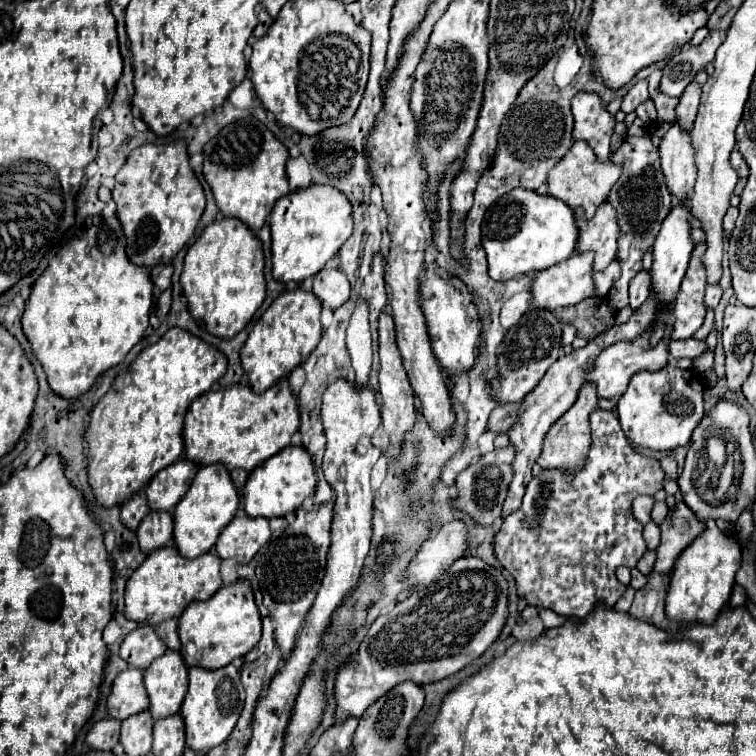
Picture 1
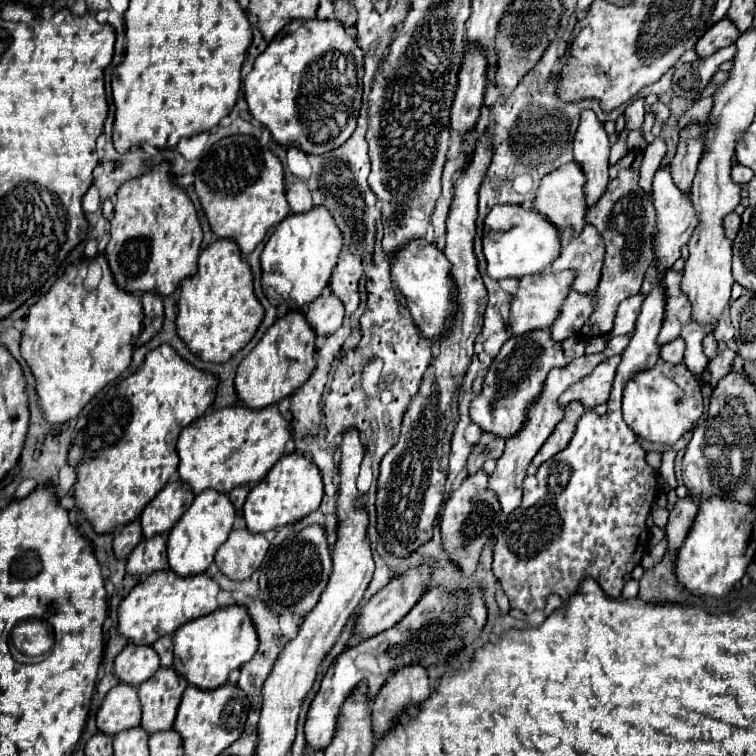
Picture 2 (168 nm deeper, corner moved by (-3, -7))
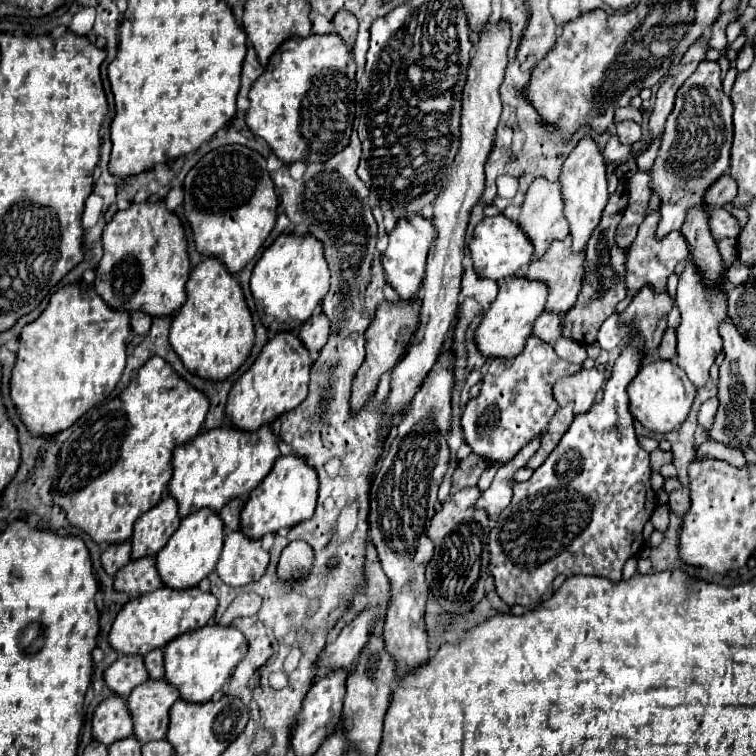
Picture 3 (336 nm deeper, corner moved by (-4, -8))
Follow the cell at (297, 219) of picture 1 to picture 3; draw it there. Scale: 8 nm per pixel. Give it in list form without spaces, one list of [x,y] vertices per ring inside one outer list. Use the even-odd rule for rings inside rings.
[[[281,234],[257,260],[251,276],[251,292],[255,304],[283,322],[283,328],[297,330],[323,300],[329,290],[329,268],[323,252],[323,242],[311,234],[293,236]]]

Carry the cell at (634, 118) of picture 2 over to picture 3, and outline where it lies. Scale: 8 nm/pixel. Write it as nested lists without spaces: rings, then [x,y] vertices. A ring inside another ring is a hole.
[[[623,120],[617,124],[617,136],[623,144],[635,144],[637,140],[643,138],[641,134],[641,126],[633,120]]]

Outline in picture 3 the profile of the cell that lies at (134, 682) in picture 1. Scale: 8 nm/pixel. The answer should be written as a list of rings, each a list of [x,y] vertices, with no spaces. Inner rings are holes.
[[[117,694],[105,698],[95,708],[93,714],[93,738],[109,746],[115,740],[123,740],[131,734],[133,734],[133,720],[131,714],[127,714],[125,698]]]

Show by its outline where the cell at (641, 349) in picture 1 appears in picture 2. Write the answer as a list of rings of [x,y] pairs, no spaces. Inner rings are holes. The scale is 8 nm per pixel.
[[[620,355],[608,357],[590,375],[582,377],[578,383],[574,383],[560,397],[558,403],[566,407],[570,401],[580,401],[586,409],[592,409],[600,403],[606,403],[610,397],[610,389],[612,389],[612,381],[614,381],[618,363],[620,363]]]

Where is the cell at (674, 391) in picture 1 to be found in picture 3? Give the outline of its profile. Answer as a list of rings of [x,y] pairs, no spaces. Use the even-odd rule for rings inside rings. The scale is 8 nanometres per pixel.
[[[655,360],[641,366],[639,374],[627,386],[627,394],[629,394],[629,408],[631,408],[633,418],[637,418],[649,432],[667,434],[667,432],[677,430],[687,420],[697,388],[687,378],[687,374],[683,374],[677,362]]]

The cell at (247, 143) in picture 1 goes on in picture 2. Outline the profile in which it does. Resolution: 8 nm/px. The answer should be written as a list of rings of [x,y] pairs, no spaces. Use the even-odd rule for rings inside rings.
[[[234,135],[214,143],[194,171],[194,191],[212,233],[236,241],[244,257],[254,251],[270,227],[290,215],[280,159],[250,135]]]

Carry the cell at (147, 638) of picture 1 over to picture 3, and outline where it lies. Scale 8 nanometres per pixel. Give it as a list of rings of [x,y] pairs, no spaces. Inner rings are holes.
[[[121,654],[115,664],[105,670],[105,684],[119,696],[129,696],[131,690],[149,680],[143,656]]]

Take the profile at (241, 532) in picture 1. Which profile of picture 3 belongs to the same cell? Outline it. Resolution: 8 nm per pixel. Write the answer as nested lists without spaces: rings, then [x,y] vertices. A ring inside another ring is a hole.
[[[235,530],[225,536],[225,546],[217,562],[219,578],[229,586],[245,586],[259,580],[269,564],[269,552],[263,550],[261,540],[251,540]]]

